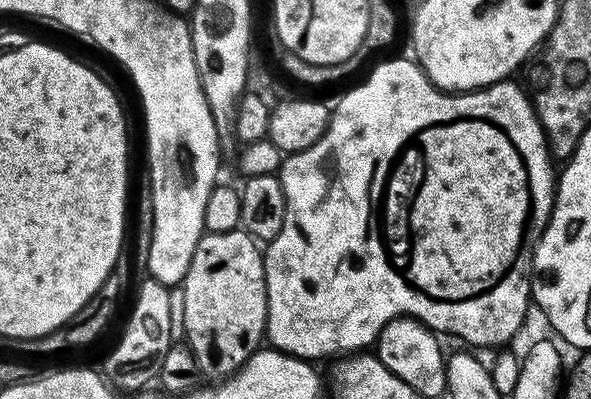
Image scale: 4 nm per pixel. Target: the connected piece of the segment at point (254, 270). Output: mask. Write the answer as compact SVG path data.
M243 230L234 232L205 231L194 250L194 258L190 262L190 270L186 270L184 275L182 291L184 291L184 332L188 335L184 336L186 337L186 343L192 348L192 352L200 352L200 359L196 361L198 367L204 364L200 372L208 368L212 374L219 374L219 372L233 374L243 368L244 363L261 347L262 341L266 336L266 325L268 323L268 281L266 279L266 260L262 255L261 245Z

